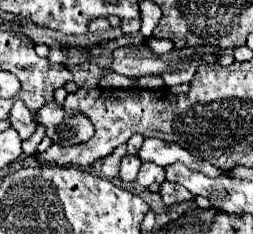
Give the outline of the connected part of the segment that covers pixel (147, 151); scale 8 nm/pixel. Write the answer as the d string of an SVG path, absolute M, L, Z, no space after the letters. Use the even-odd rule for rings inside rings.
M147 138L141 146L141 152L139 152L139 158L143 162L155 162L159 166L169 166L173 162L181 162L185 164L187 168L195 170L195 172L203 172L211 178L217 178L217 176L227 176L227 170L221 170L213 164L207 164L205 160L199 160L197 156L189 154L185 148L181 148L179 144L175 142L165 142L165 140L153 140L153 138Z

